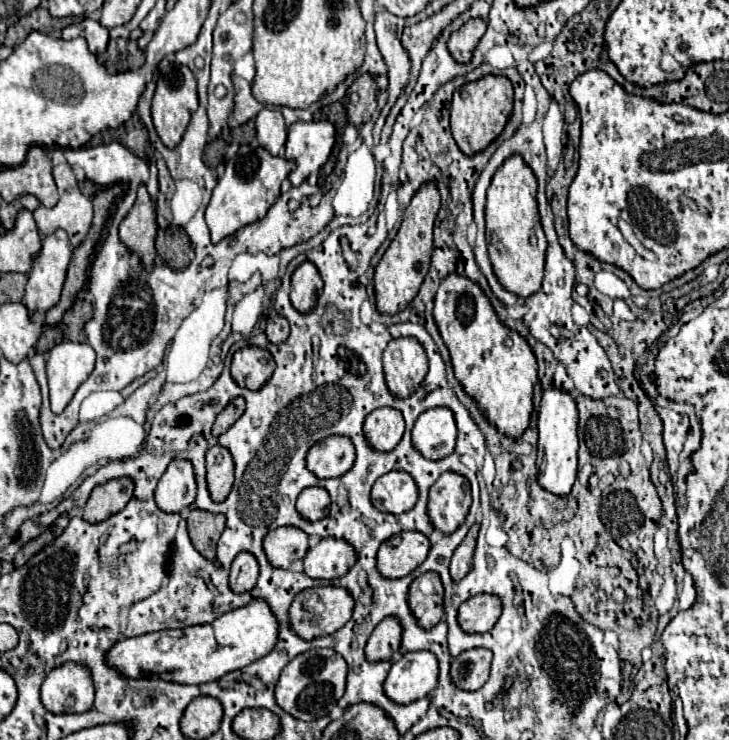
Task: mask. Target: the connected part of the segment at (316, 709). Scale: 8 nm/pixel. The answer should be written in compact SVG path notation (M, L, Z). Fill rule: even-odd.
M312 648L300 656L296 656L280 674L276 684L276 702L290 712L294 718L304 722L312 722L316 718L328 716L338 700L344 696L346 688L348 664L346 660L332 648Z

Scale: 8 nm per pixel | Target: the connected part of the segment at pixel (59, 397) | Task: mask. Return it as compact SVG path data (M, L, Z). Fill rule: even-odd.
M64 340L48 352L46 374L50 388L50 408L54 414L66 408L78 386L94 370L94 350L88 342Z

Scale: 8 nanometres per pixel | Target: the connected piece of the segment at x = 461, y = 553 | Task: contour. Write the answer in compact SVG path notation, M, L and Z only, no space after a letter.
M474 524L468 530L462 544L454 550L454 556L452 556L452 562L450 562L450 574L452 574L454 582L460 582L472 568L472 556L474 556L474 548L476 548L478 530L480 530L480 524Z

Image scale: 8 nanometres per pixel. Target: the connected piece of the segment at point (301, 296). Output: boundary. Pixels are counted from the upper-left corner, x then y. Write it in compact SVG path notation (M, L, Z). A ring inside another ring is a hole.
M304 260L292 274L292 284L290 284L292 306L302 314L308 314L308 310L316 306L322 286L324 282L318 268L312 262Z

